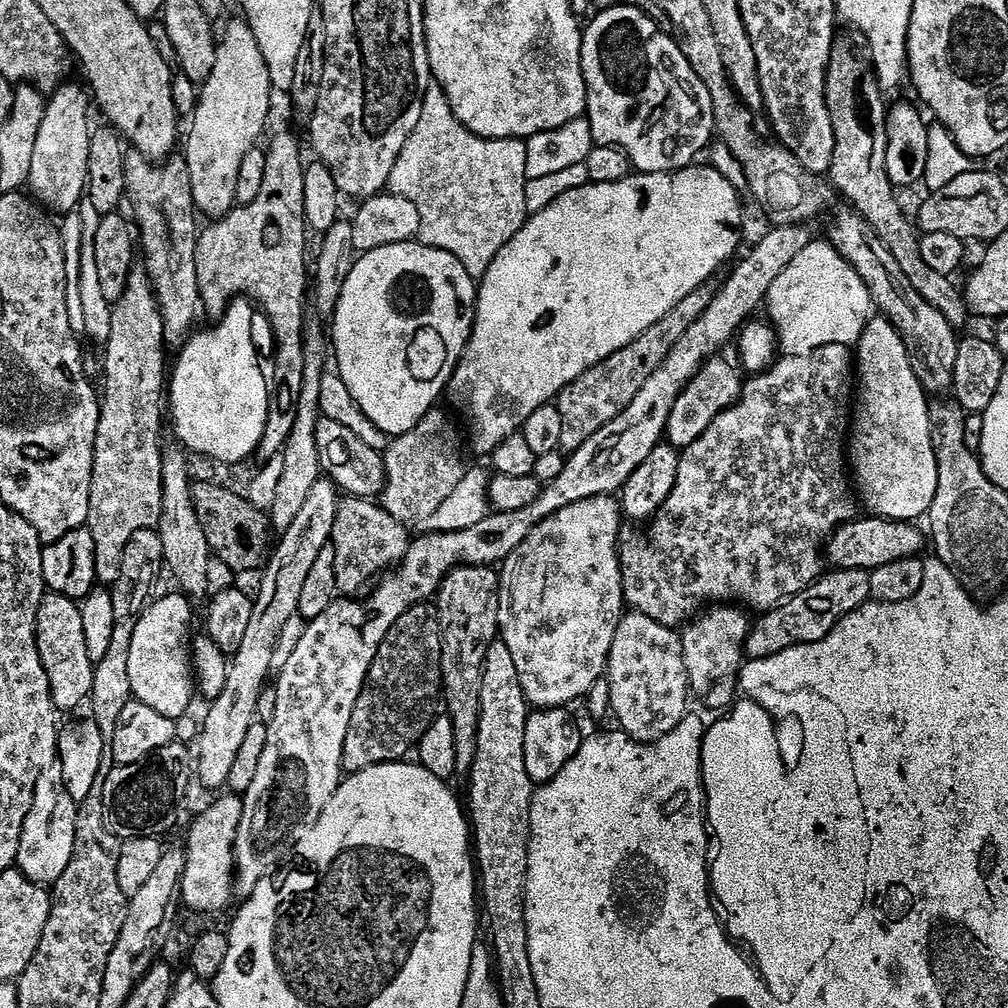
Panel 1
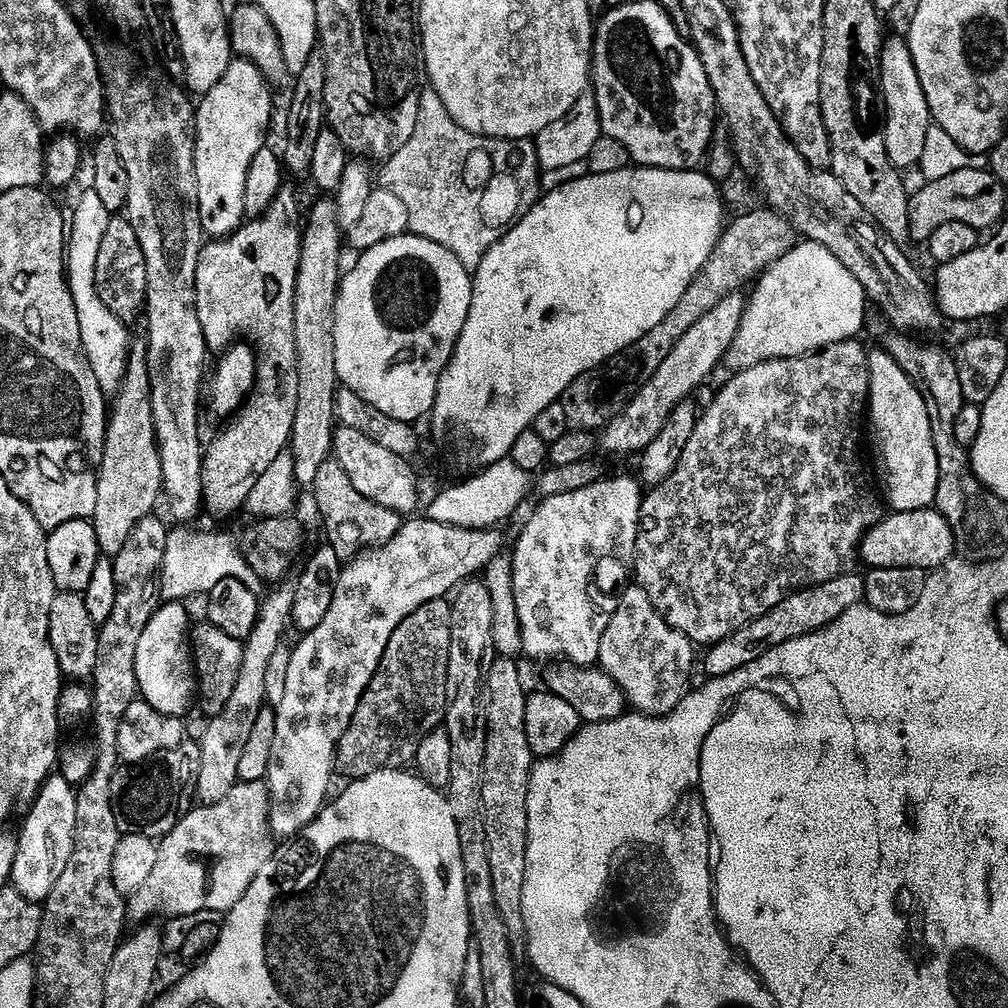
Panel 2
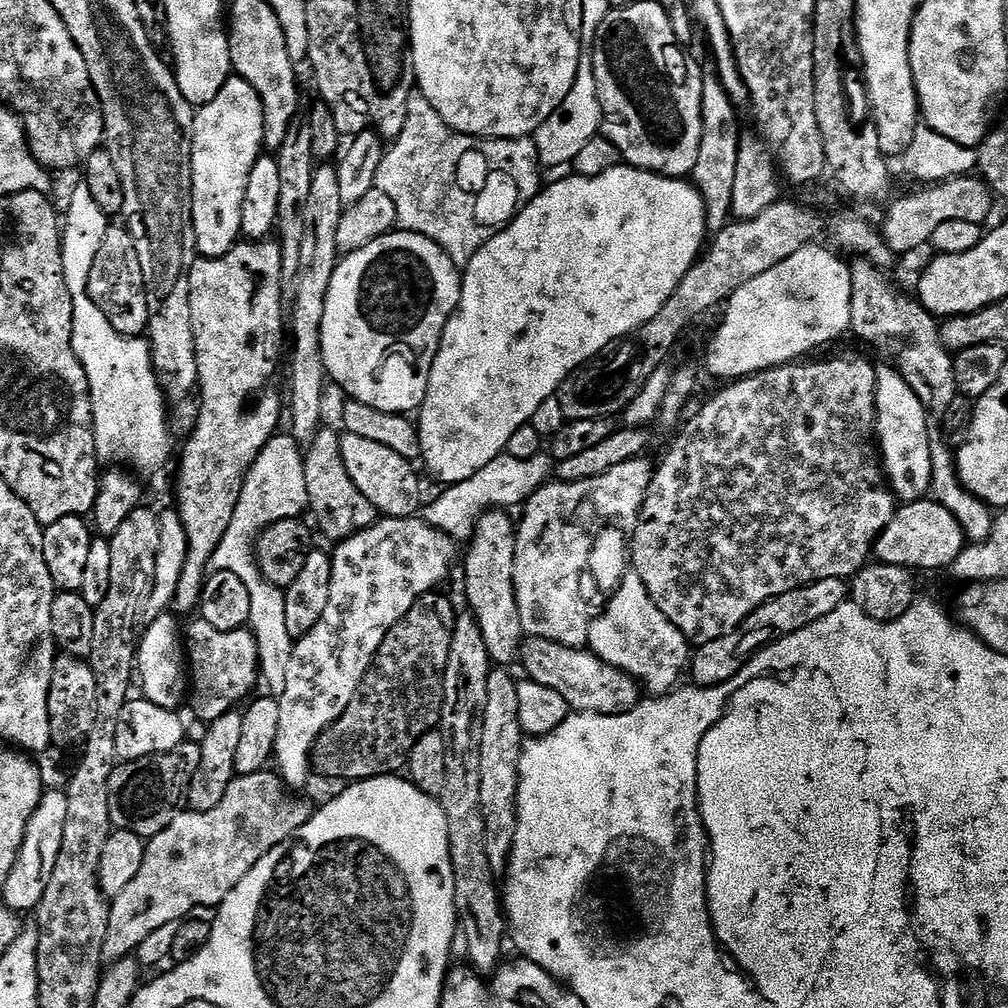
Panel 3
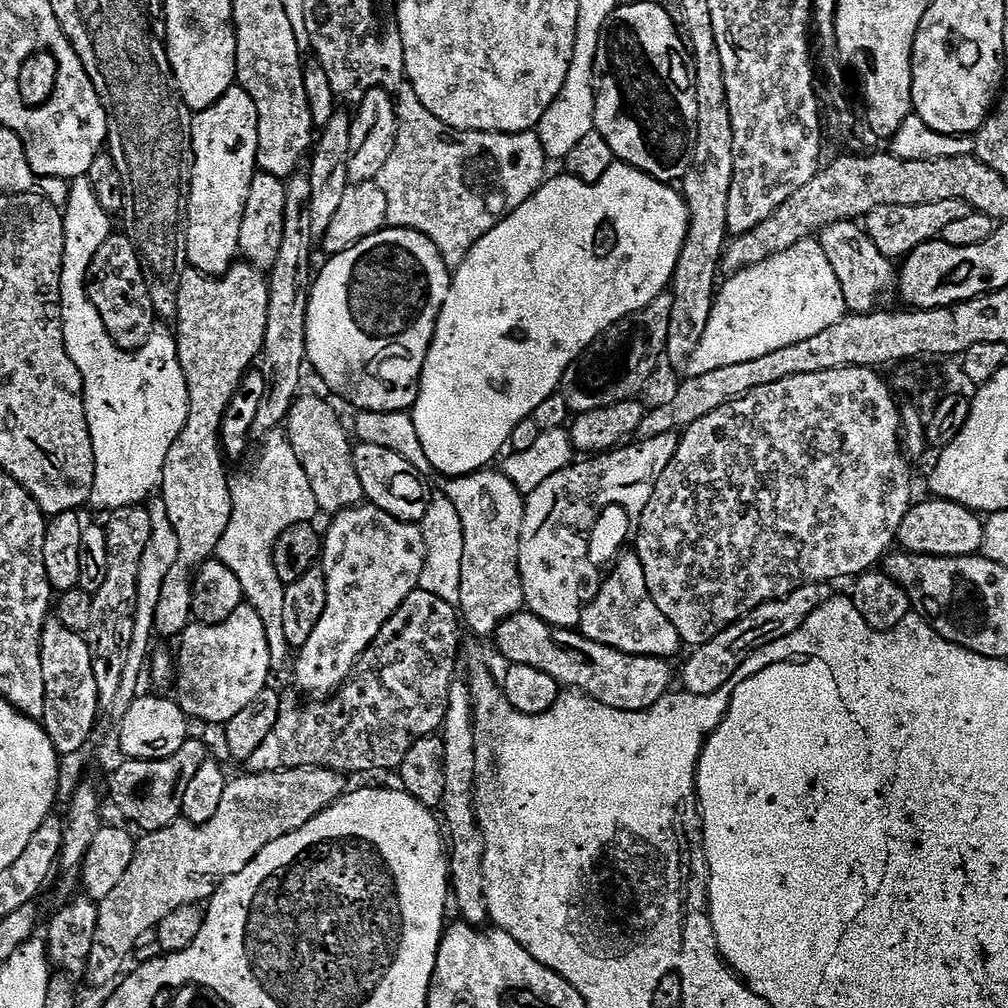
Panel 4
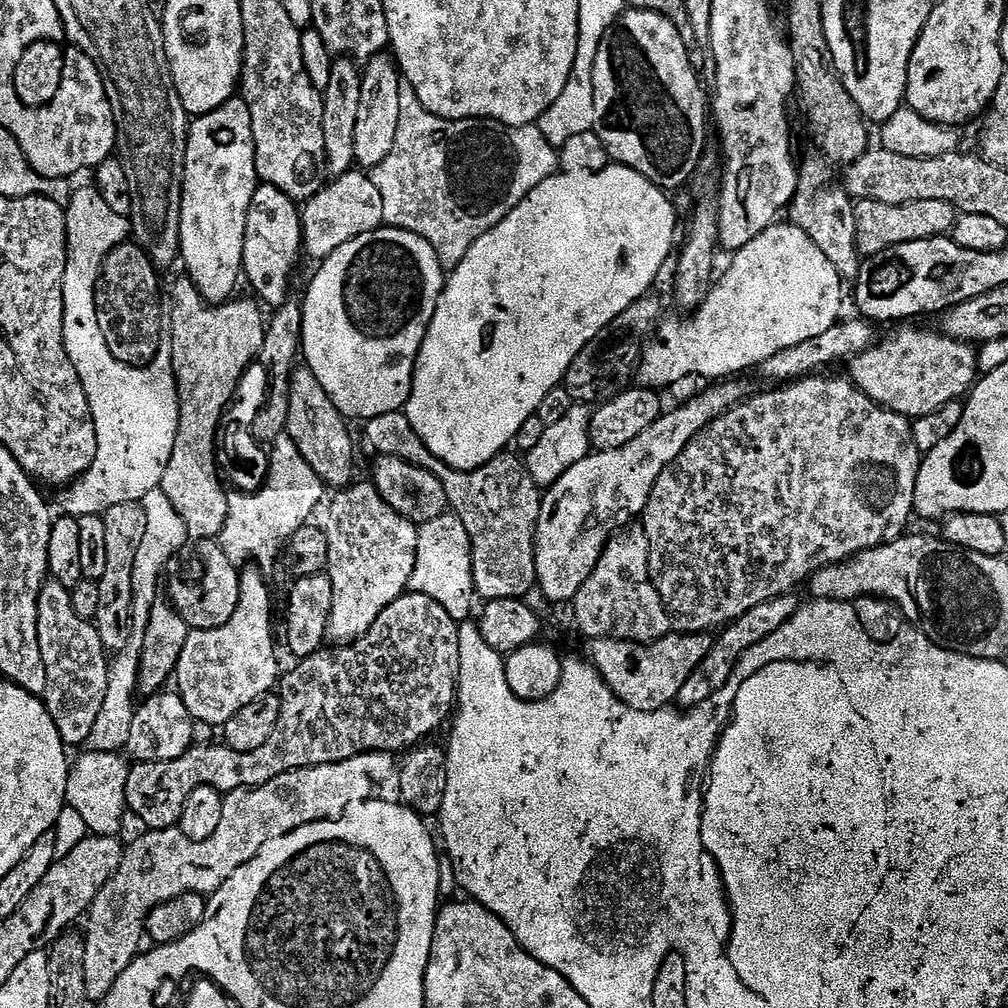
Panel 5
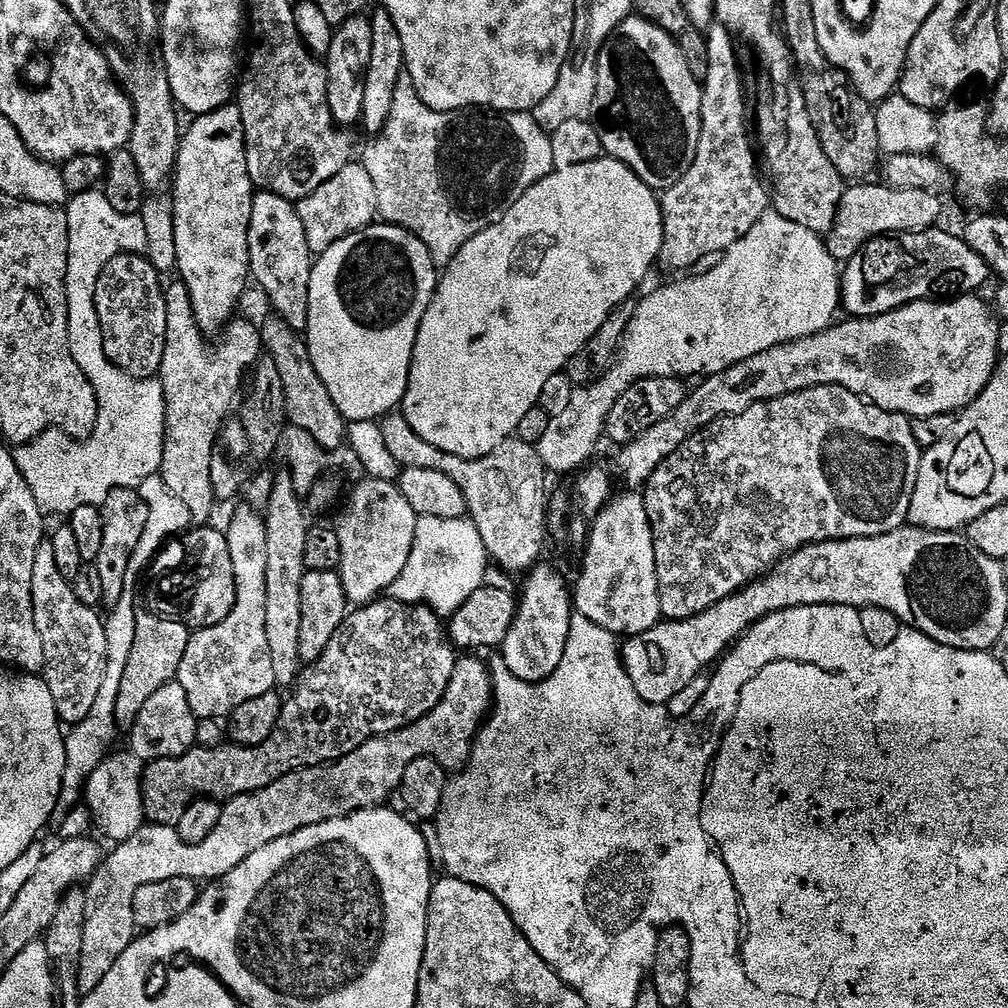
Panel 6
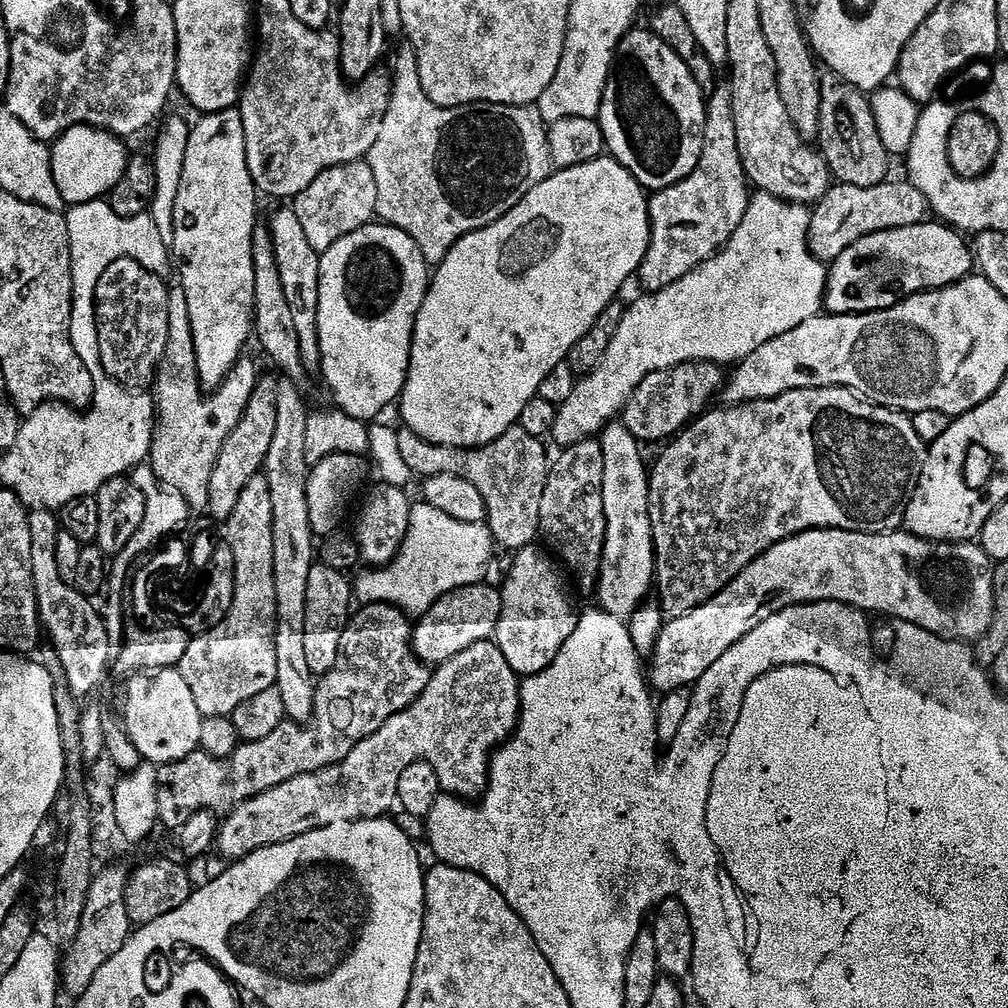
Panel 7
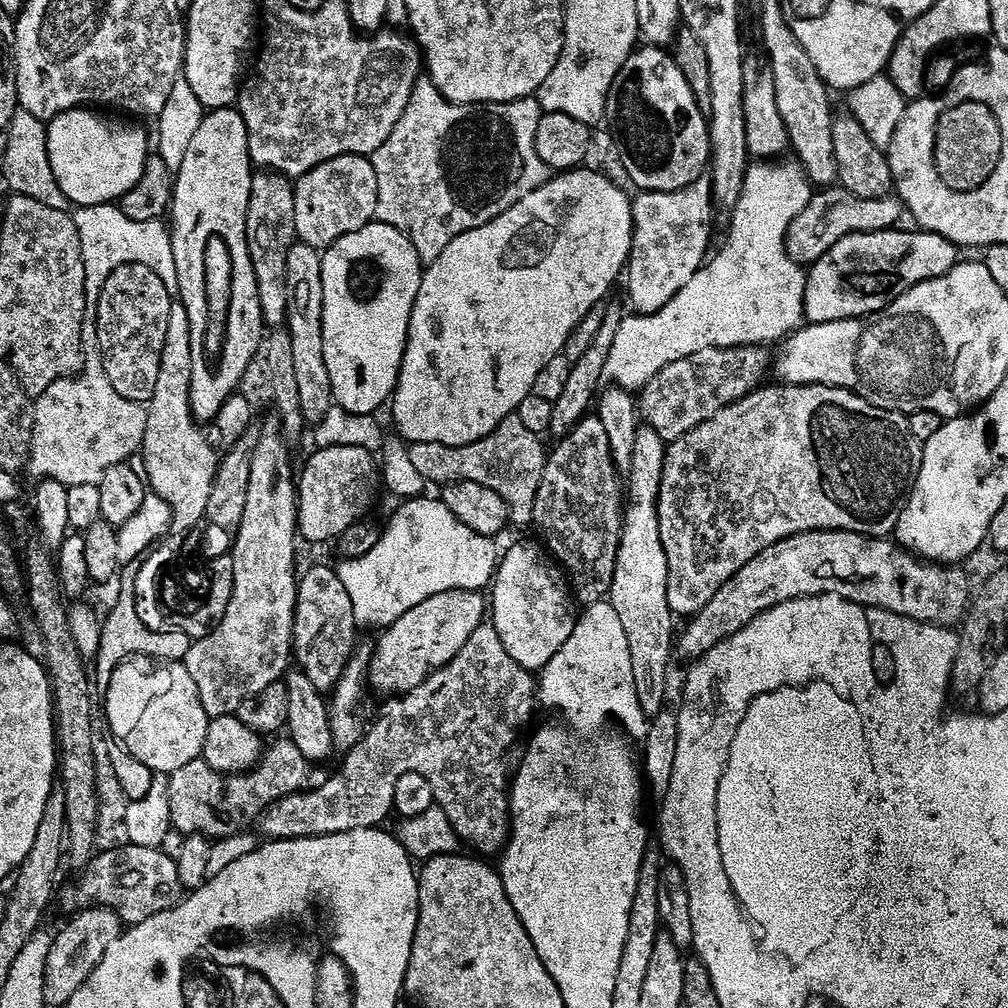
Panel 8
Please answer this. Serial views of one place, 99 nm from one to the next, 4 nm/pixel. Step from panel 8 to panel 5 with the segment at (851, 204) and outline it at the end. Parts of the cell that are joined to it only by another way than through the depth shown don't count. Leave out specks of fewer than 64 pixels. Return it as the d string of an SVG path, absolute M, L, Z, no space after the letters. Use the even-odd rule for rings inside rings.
M861 200L856 204L856 246L861 257L867 258L876 256L887 248L893 248L895 244L945 235L956 223L957 215L952 204L941 201L918 200L909 204L887 204Z

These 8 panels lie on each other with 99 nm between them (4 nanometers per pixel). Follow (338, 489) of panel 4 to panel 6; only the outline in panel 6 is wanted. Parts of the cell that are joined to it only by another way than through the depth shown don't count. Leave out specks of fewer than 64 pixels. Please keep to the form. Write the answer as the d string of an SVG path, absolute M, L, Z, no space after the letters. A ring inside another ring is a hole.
M272 314L269 317L265 324L259 325L260 343L266 355L278 366L279 375L282 377L287 423L293 428L306 430L306 433L325 450L336 448L340 443L344 444L346 421L338 406L334 406L334 398L330 398L330 390L326 390L326 382L322 382L322 378L318 378L318 370L314 370L307 339L301 333L295 332L279 316Z

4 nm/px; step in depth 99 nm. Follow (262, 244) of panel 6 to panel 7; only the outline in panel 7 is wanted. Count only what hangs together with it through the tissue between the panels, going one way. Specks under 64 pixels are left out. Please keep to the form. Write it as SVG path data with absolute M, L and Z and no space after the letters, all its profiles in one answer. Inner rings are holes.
M288 206L281 212L272 216L270 231L272 233L272 245L276 251L278 274L280 275L284 289L290 290L288 302L294 326L298 330L298 346L302 356L302 366L305 373L314 374L320 372L320 343L318 342L318 330L316 329L316 291L320 285L320 257L321 253L310 246L306 239L306 230L302 230L302 222L298 222L298 214Z

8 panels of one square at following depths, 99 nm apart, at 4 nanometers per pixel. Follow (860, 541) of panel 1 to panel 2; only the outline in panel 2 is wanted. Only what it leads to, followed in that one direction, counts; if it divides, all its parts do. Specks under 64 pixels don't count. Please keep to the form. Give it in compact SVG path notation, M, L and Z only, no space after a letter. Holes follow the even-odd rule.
M932 508L914 510L913 512L895 512L885 515L865 535L858 547L858 556L865 560L869 569L884 567L914 567L931 570L940 567L948 560L953 559L954 545L952 531L940 512Z

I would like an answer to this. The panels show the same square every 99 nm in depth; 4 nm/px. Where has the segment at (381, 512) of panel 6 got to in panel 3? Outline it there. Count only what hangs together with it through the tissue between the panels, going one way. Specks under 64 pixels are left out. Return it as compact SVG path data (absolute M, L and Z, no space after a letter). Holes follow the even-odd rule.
M390 516L387 518L377 519L376 523L371 524L369 528L363 528L362 531L356 532L353 536L347 536L344 540L339 541L335 545L336 552L331 553L332 558L332 577L330 578L330 602L326 602L326 614L322 614L322 618L318 618L318 626L314 626L314 630L310 630L310 634L299 637L295 641L292 657L290 658L290 667L286 673L286 690L282 690L282 694L278 698L281 709L279 711L278 734L274 751L274 764L276 762L278 775L289 789L297 790L308 780L308 774L313 771L312 766L312 750L318 742L318 738L323 732L331 727L332 724L338 722L343 712L349 706L351 699L354 698L355 692L359 688L359 684L366 677L367 671L372 668L372 660L378 654L378 648L386 638L386 634L390 633L391 628L403 618L412 606L420 598L428 593L435 593L440 588L439 584L448 576L448 571L452 568L452 559L456 556L457 545L446 534L439 532L434 526L430 526L423 518L416 516Z

